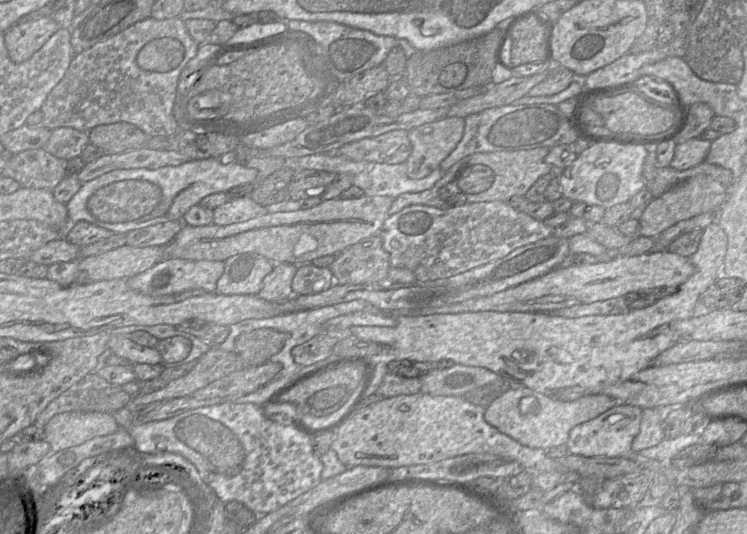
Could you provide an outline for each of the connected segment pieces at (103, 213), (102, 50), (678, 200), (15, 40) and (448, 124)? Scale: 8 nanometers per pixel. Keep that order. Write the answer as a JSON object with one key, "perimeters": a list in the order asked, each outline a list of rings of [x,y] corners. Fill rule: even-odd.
{"perimeters":[[[[232,158],[191,160],[178,166],[158,169],[116,169],[84,182],[66,203],[70,224],[86,221],[112,231],[126,234],[147,226],[181,220],[201,200],[214,193],[226,192],[240,184],[255,182],[257,170]]],[[[152,17],[136,22],[118,34],[94,44],[89,49],[74,55],[69,68],[60,82],[52,89],[40,110],[43,113],[42,125],[53,130],[59,127],[72,127],[80,131],[89,132],[92,128],[115,122],[128,122],[135,125],[149,136],[172,137],[179,130],[179,125],[174,117],[174,104],[177,94],[177,86],[179,81],[184,82],[184,68],[198,52],[199,44],[190,36],[187,31],[185,21],[181,17],[173,17],[163,20],[157,20]]],[[[697,175],[679,183],[663,193],[660,197],[653,198],[643,210],[640,218],[640,236],[657,238],[663,231],[674,224],[690,219],[699,214],[713,212],[726,200],[726,187],[713,178]]],[[[52,17],[18,22],[4,33],[9,58],[15,63],[27,61],[59,29]]],[[[446,117],[409,131],[412,151],[407,159],[407,175],[418,180],[440,167],[463,137],[465,119]]]]}

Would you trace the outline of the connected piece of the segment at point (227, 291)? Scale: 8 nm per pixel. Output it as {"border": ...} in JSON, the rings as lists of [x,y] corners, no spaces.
{"border":[[[246,252],[225,261],[225,269],[217,282],[217,293],[223,295],[258,295],[264,278],[275,264],[264,256]]]}

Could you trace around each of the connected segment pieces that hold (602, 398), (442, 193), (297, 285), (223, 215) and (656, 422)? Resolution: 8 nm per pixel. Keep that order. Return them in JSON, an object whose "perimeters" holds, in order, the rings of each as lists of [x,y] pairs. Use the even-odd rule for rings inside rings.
{"perimeters":[[[[509,387],[485,408],[484,419],[524,446],[547,449],[565,444],[573,427],[596,418],[618,403],[619,401],[604,394],[590,394],[573,401],[560,401],[530,388]]],[[[537,147],[494,151],[464,157],[444,172],[432,188],[418,193],[403,193],[396,197],[390,207],[389,215],[411,205],[423,205],[447,211],[472,203],[507,202],[513,196],[524,196],[539,177],[550,172],[552,165],[546,163],[549,149],[550,147]]],[[[312,263],[297,266],[292,280],[295,296],[312,295],[324,292],[335,284],[334,276],[329,268],[319,268]]],[[[250,197],[230,199],[213,209],[213,212],[213,223],[221,226],[244,222],[267,213],[265,207]]],[[[671,408],[642,409],[639,432],[631,444],[633,452],[655,446],[664,439],[665,410],[669,409]]]]}

